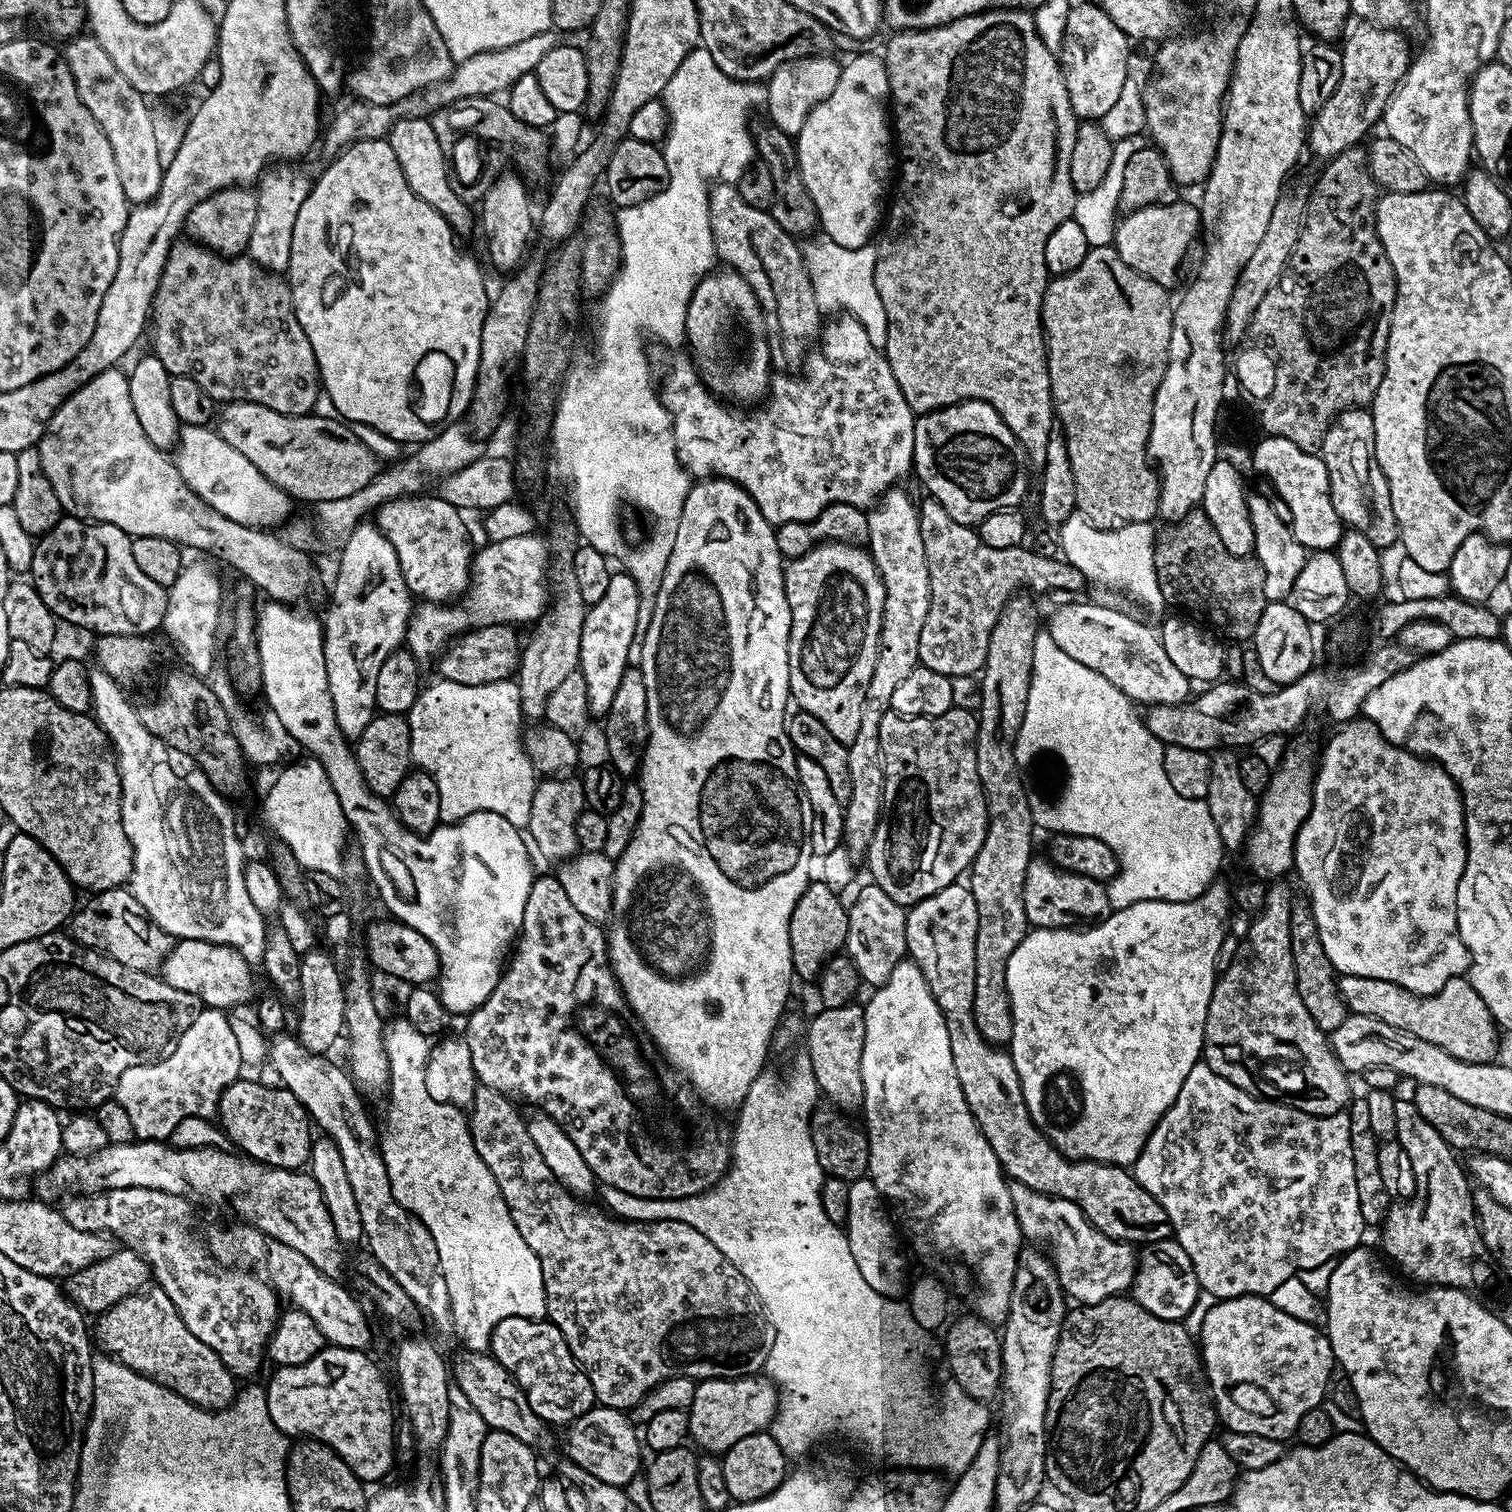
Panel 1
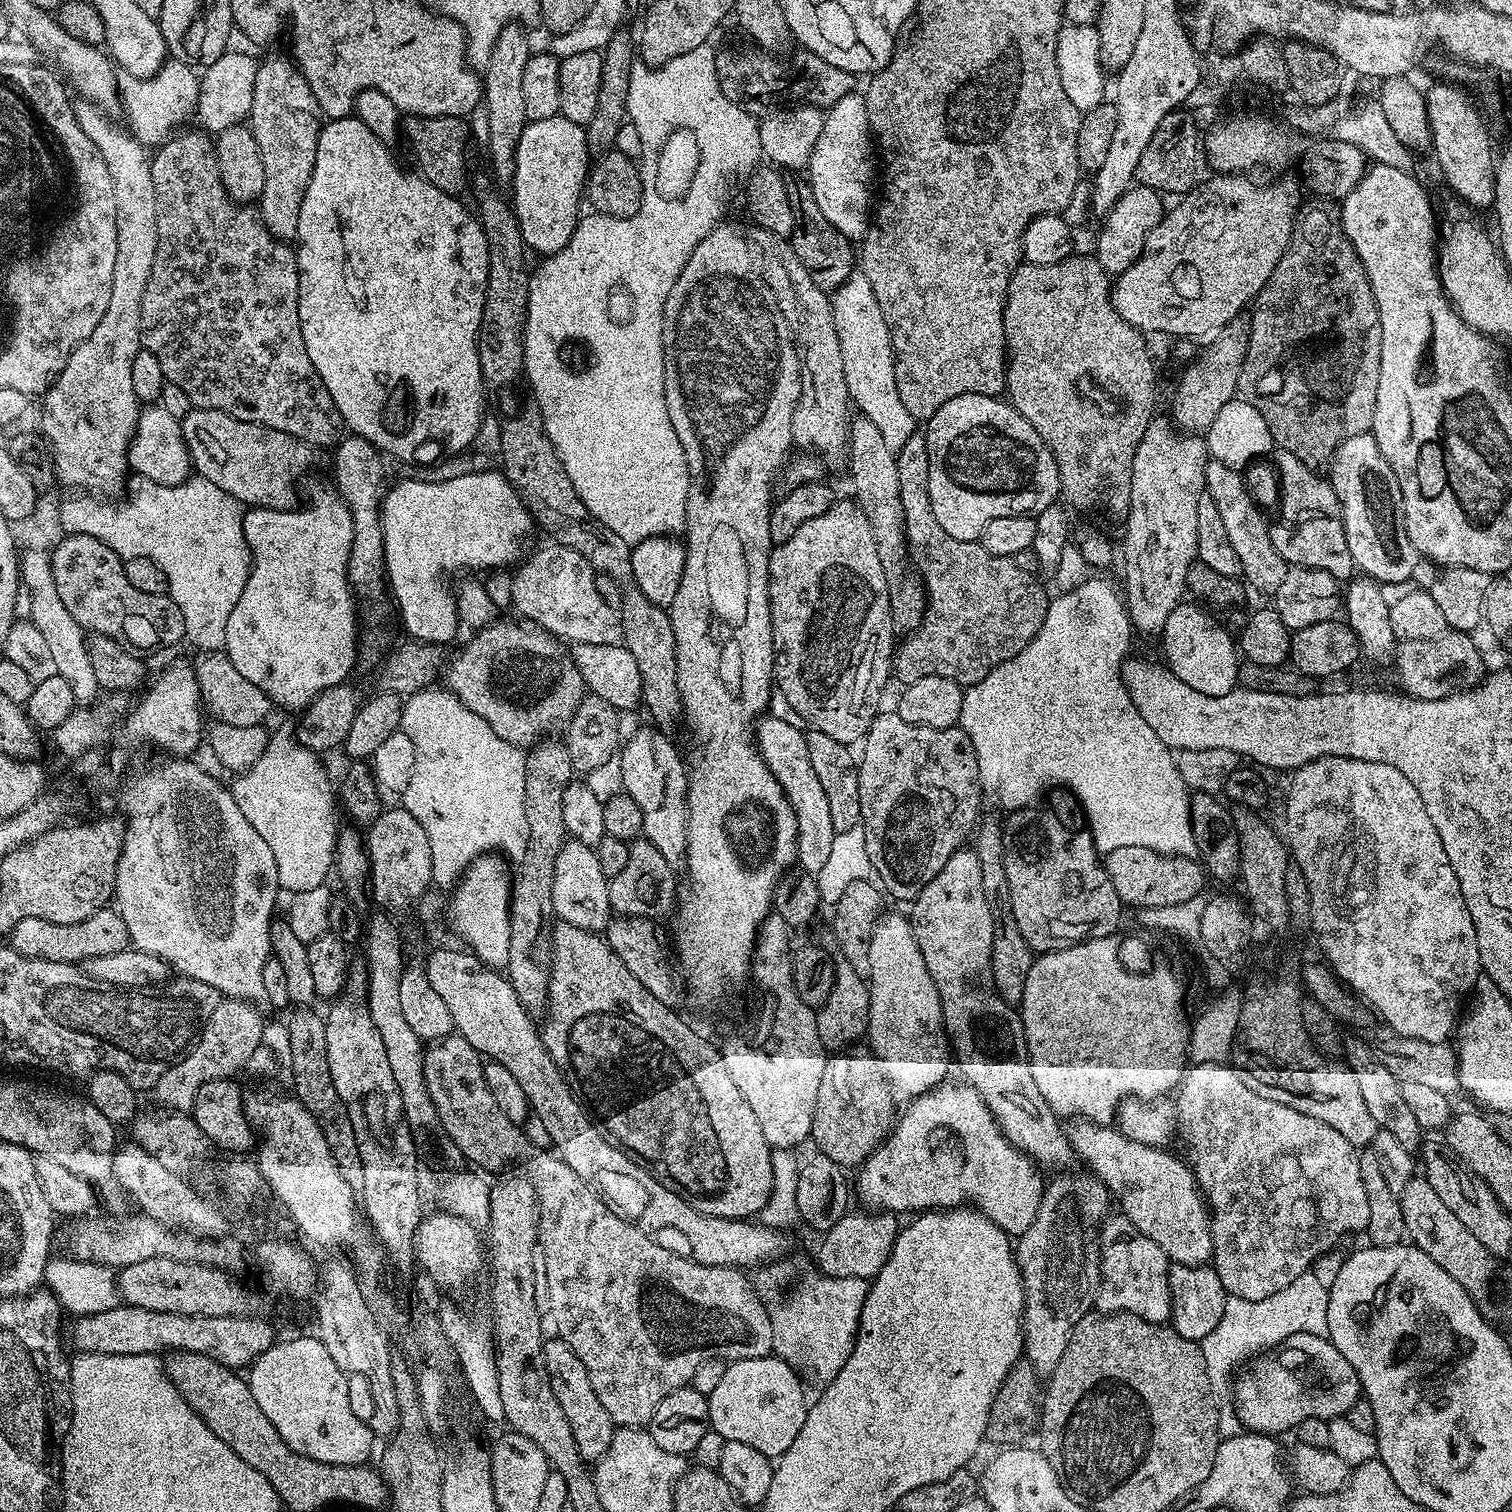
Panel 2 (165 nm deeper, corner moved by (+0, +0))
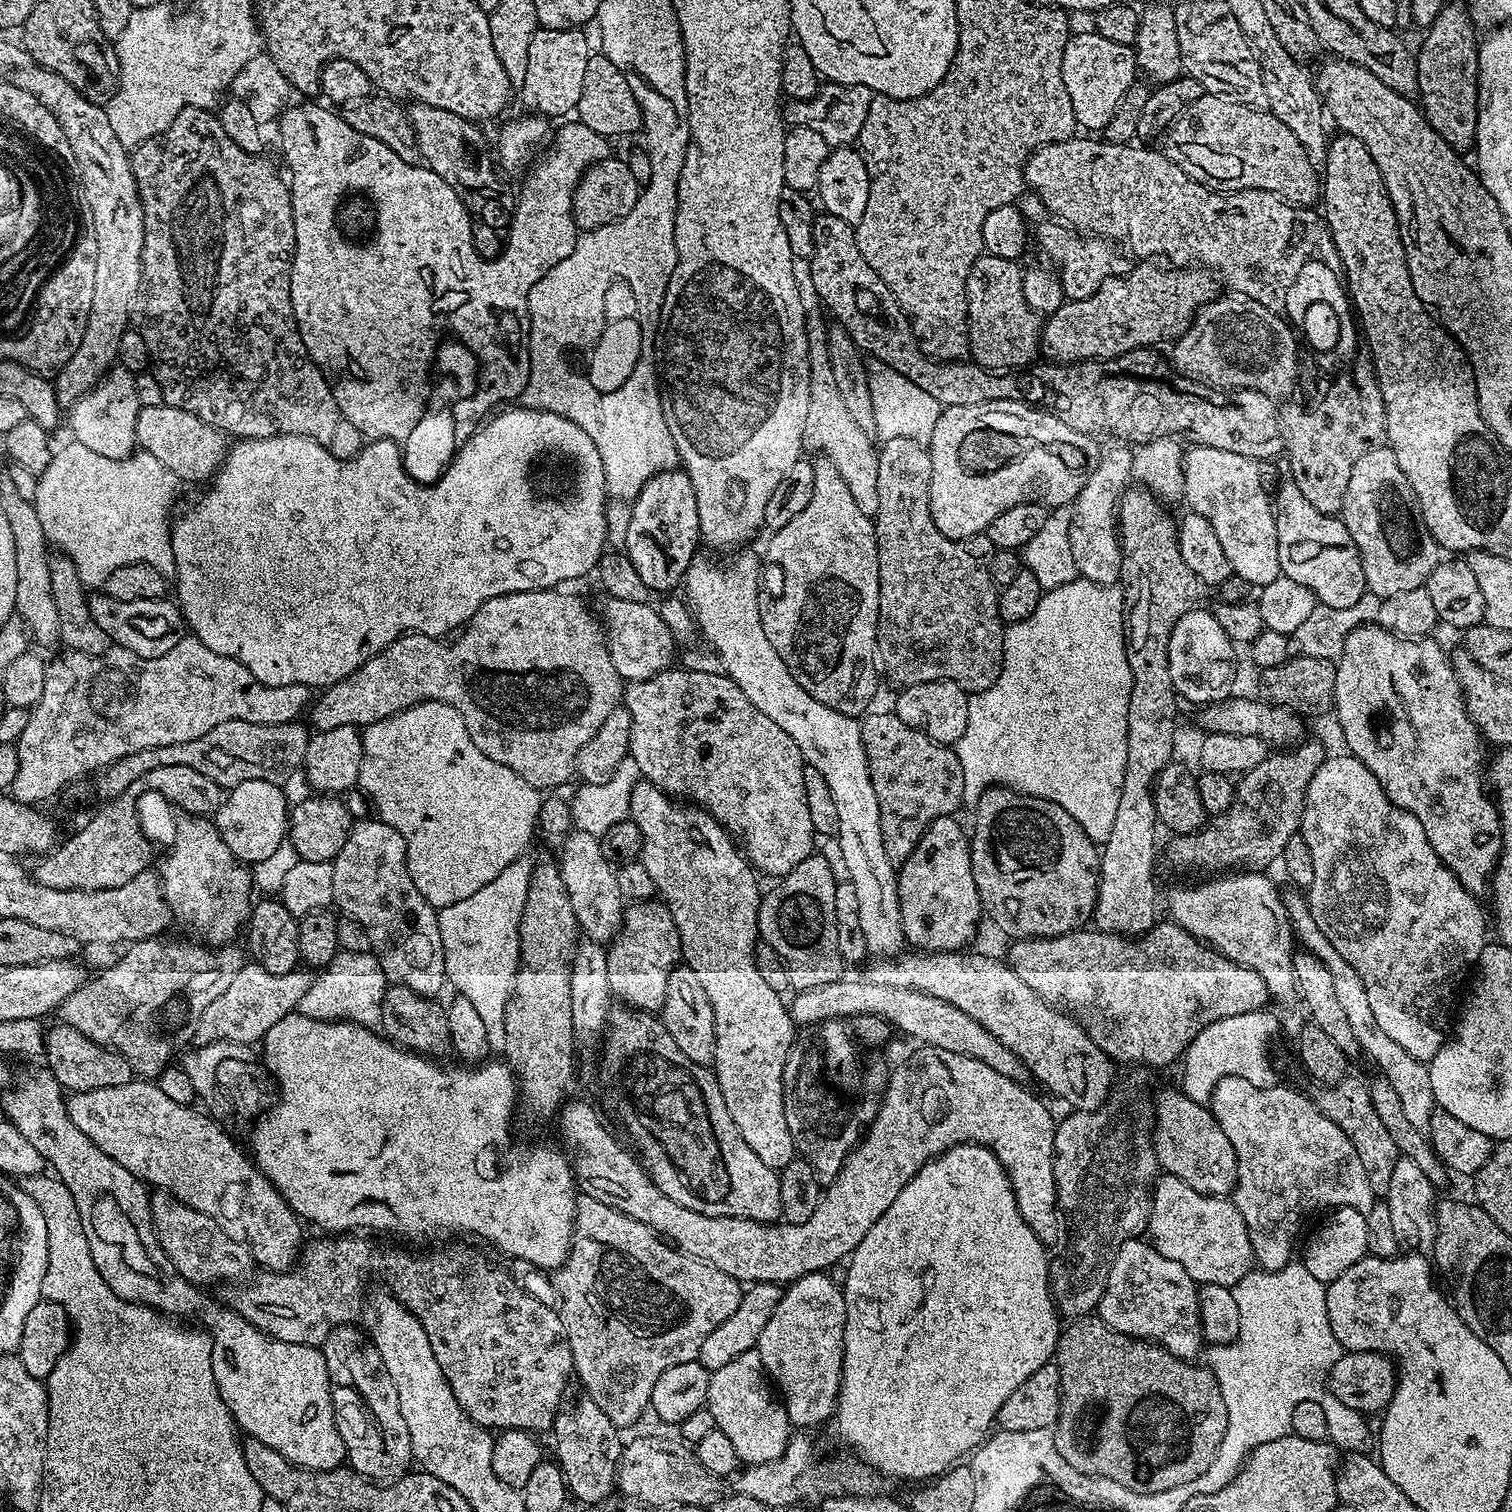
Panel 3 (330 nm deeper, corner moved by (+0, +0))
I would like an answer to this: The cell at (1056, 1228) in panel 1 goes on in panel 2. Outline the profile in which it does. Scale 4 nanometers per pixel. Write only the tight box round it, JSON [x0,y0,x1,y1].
[1095,1214,1172,1325]

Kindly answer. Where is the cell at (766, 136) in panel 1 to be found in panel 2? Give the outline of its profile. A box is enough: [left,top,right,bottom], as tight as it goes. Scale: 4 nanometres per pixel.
[785,174,854,294]

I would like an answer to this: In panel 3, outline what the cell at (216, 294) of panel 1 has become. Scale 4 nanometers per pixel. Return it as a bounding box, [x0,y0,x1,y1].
[131,108,342,446]

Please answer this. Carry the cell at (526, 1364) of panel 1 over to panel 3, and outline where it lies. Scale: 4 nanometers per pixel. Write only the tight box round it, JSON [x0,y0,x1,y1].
[554,1398,622,1504]

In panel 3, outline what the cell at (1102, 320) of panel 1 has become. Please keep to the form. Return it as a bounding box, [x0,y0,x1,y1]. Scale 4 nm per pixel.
[966,254,1042,370]

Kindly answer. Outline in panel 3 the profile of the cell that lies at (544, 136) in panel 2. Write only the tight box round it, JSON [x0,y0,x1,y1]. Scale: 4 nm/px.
[278,103,613,484]

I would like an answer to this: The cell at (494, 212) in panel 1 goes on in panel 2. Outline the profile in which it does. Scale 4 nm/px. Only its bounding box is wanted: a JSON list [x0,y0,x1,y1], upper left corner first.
[482,23,530,184]

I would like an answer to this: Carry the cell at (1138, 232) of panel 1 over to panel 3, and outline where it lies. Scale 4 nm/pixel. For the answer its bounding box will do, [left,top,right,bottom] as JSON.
[1034,223,1133,300]

